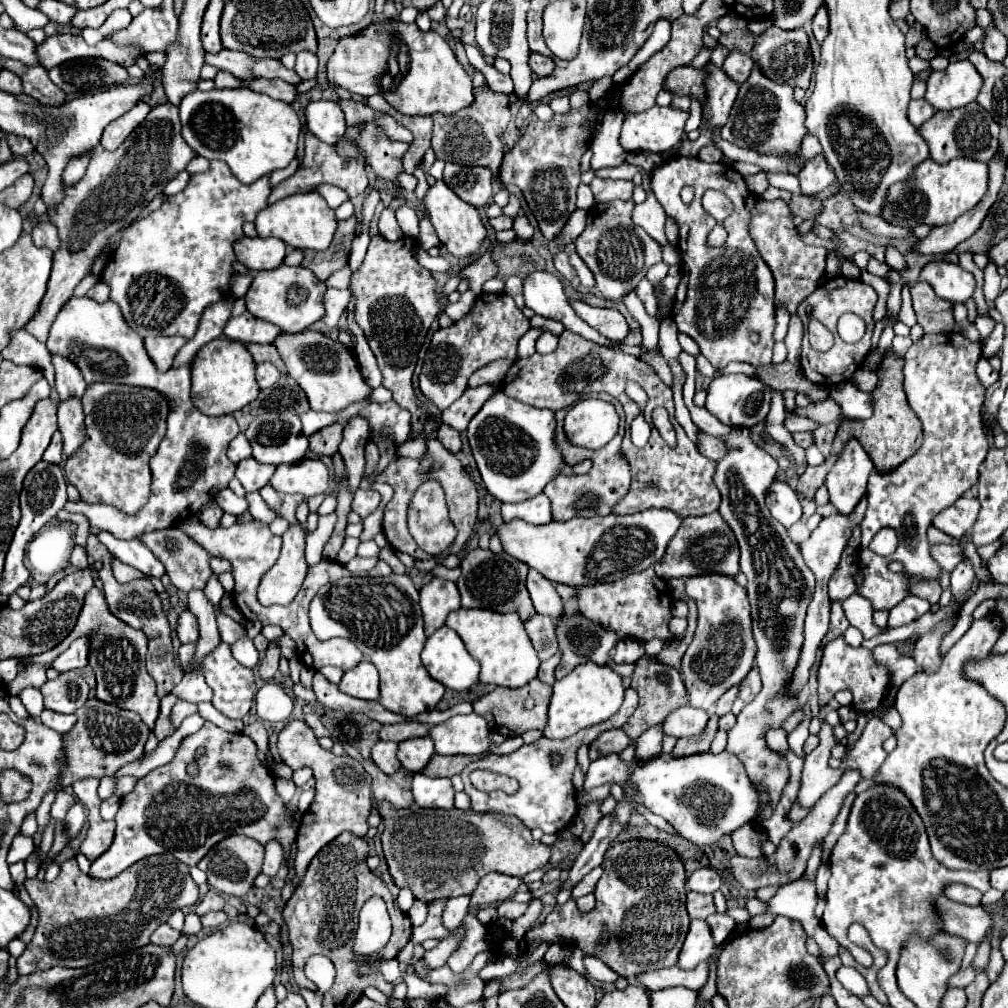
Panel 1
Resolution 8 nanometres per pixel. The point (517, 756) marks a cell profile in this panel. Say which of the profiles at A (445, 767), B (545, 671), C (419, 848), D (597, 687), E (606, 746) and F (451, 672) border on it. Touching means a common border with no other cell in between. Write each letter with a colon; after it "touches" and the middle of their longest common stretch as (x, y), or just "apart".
A: touches (467, 766)
B: apart
C: touches (502, 814)
D: touches (592, 725)
E: touches (603, 732)
F: apart

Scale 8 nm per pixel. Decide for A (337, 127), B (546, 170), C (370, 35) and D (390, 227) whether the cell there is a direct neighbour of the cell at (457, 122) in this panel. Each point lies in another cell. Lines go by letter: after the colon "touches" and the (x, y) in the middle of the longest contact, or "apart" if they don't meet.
A: apart
B: touches (500, 164)
C: touches (458, 110)
D: apart

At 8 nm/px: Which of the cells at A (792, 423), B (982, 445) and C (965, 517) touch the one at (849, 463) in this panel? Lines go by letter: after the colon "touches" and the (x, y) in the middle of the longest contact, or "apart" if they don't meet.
A: apart
B: touches (867, 483)
C: apart

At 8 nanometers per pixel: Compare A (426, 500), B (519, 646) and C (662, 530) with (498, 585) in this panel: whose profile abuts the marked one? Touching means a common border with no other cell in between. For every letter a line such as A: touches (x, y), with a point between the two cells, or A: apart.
A: apart
B: touches (495, 611)
C: touches (517, 559)

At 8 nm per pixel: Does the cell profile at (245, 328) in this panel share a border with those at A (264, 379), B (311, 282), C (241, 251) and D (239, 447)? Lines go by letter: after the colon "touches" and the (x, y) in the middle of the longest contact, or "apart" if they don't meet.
A: apart
B: touches (265, 320)
C: apart
D: apart

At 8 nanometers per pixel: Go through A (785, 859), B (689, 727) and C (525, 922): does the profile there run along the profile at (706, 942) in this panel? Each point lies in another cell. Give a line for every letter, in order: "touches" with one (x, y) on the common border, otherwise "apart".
A: apart
B: apart
C: apart

